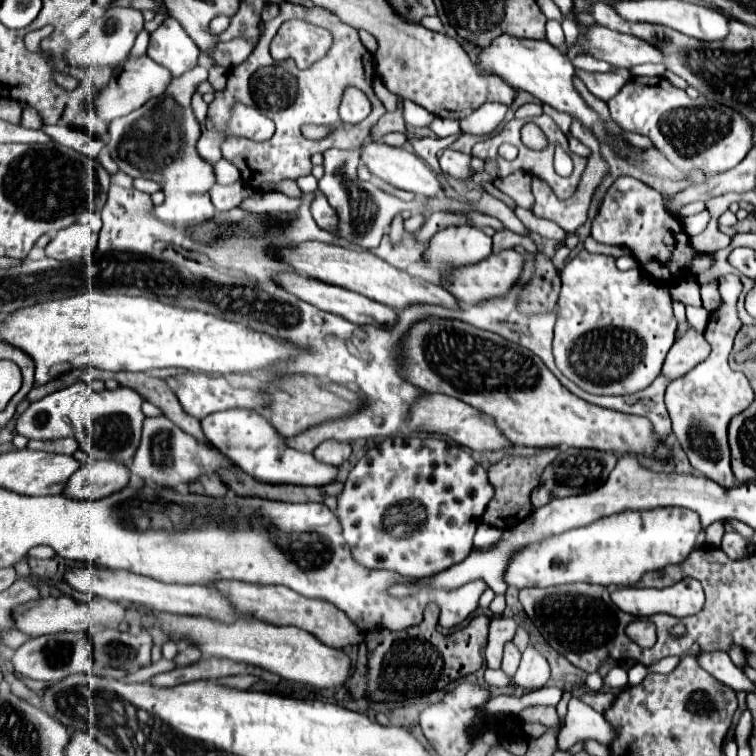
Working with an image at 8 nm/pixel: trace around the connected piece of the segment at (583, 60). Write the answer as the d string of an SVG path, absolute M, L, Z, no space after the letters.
M581 53L573 59L573 65L577 69L583 69L583 71L593 71L593 73L605 73L605 71L615 71L613 65L609 65L607 61L601 61L601 59L595 59L593 55L589 53Z

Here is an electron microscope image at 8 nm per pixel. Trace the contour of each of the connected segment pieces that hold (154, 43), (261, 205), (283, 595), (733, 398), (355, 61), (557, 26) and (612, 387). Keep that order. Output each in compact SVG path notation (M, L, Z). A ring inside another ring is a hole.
M167 19L157 31L151 33L147 55L169 69L173 77L181 77L197 65L199 47L177 19Z
M255 193L251 197L245 197L239 205L247 213L267 213L267 211L289 211L301 207L301 199L287 197L283 193Z
M219 583L219 587L215 587L217 591L223 591L223 595L231 595L231 599L235 599L235 603L239 603L239 607L247 607L247 611L251 611L251 615L259 617L261 621L267 621L271 625L293 625L299 627L303 631L313 633L319 641L323 641L329 647L335 649L345 649L351 645L361 645L361 629L351 623L351 619L347 615L343 615L341 609L337 609L335 605L331 605L329 601L323 599L309 599L303 595L297 595L295 591L281 587L281 585L247 585L247 583Z
M719 277L721 307L709 315L705 337L711 345L711 355L693 367L687 375L673 379L665 393L665 405L673 421L673 433L687 453L691 465L705 477L713 479L723 487L733 485L731 473L731 453L727 441L727 427L735 415L745 411L753 403L753 389L745 373L733 371L729 367L729 353L733 349L735 333L739 331L737 317L737 297L741 293L739 277Z
M283 3L279 9L281 9L279 15L273 21L265 23L265 33L261 35L259 43L255 45L255 51L239 67L229 69L227 87L223 91L215 93L215 99L213 99L213 103L209 105L209 111L207 111L207 119L219 131L225 131L225 127L229 123L229 117L231 117L231 109L233 109L235 103L255 105L257 109L261 109L263 115L267 115L269 119L275 121L277 131L267 143L253 143L249 139L235 137L235 135L227 135L221 143L223 159L233 163L239 169L241 179L253 189L275 189L279 185L279 181L299 179L299 177L309 175L311 173L311 155L315 151L327 151L331 147L337 147L337 149L355 149L355 147L359 147L369 137L369 129L385 113L385 107L373 95L373 89L371 89L371 81L373 81L373 75L375 75L373 57L365 49L365 45L359 41L357 29L341 23L335 15L331 15L329 11L323 11L321 7L305 9L305 7L295 7L291 3ZM295 17L297 19L307 19L309 23L315 23L319 27L327 27L333 33L333 39L335 39L333 47L329 49L329 53L321 61L317 61L307 71L299 71L297 67L293 69L293 75L297 77L299 87L249 87L249 77L259 67L275 63L271 53L269 53L269 43L275 37L281 23L285 23L289 19L295 19ZM347 87L361 89L365 95L369 95L369 101L373 105L371 115L367 119L363 119L361 123L357 123L357 125L341 125L339 123L337 109L339 109L339 103L341 103L343 93L345 93ZM305 123L331 125L333 133L323 141L309 141L301 135L301 125L305 125ZM237 155L243 155L243 159L237 159Z
M547 21L547 39L559 47L565 43L565 35L563 35L563 29L561 29L561 23L559 21Z
M581 251L563 267L561 283L563 285L557 303L557 325L553 339L553 355L559 371L567 379L575 381L575 385L579 385L583 391L595 395L631 395L649 387L655 377L659 377L665 355L675 341L677 319L673 315L669 287L653 279L649 273L639 271L637 267L629 271L619 271L615 267L615 257L589 251ZM601 363L605 363L607 367L605 371L597 373L597 367Z

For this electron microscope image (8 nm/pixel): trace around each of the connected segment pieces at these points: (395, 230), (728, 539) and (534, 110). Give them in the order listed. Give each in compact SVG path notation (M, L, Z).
M397 215L395 219L393 219L393 223L391 223L391 229L389 229L389 239L393 241L393 243L399 243L401 239L403 239L403 219Z
M725 533L725 537L723 537L723 541L721 541L721 549L729 555L729 557L733 557L733 559L741 559L745 553L747 553L747 545L749 545L749 541L747 539L743 539L739 533Z
M527 103L527 105L521 105L521 107L517 109L515 117L519 117L519 119L529 119L529 117L537 117L537 115L541 115L541 113L543 113L543 111L541 111L541 105Z

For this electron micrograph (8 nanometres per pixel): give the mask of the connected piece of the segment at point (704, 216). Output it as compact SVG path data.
M705 209L705 211L697 213L697 215L685 217L681 223L683 223L683 229L685 229L687 235L697 235L709 225L709 221L711 221L711 213Z

